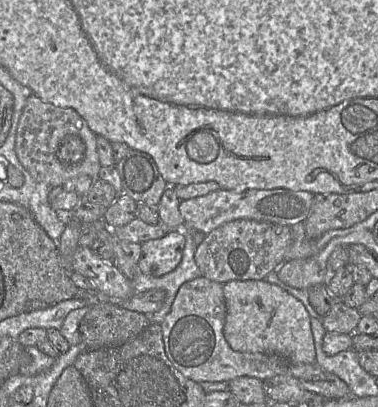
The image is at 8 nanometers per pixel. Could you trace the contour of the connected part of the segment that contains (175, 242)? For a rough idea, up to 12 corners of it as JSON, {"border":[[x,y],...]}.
{"border":[[185,226],[141,243],[139,270],[161,277],[181,262]]}

